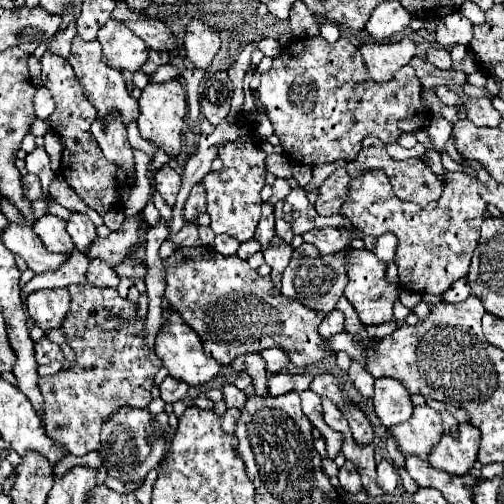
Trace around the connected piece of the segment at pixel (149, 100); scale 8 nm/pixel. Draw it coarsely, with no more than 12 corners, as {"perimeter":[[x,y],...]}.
{"perimeter":[[178,79],[148,83],[138,99],[140,135],[171,159],[186,117]]}

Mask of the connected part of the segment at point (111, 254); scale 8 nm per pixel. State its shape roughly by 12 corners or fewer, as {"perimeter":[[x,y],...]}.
{"perimeter":[[138,219],[120,231],[96,237],[88,259],[100,257],[116,267],[126,249],[138,243]]}

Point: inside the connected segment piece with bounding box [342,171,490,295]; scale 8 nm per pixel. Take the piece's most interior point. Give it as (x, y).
(435, 244)

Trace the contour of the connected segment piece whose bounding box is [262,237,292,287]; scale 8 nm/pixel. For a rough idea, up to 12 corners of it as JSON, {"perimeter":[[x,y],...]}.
{"perimeter":[[278,237],[262,251],[272,267],[272,281],[280,287],[280,277],[288,267],[292,247]]}

